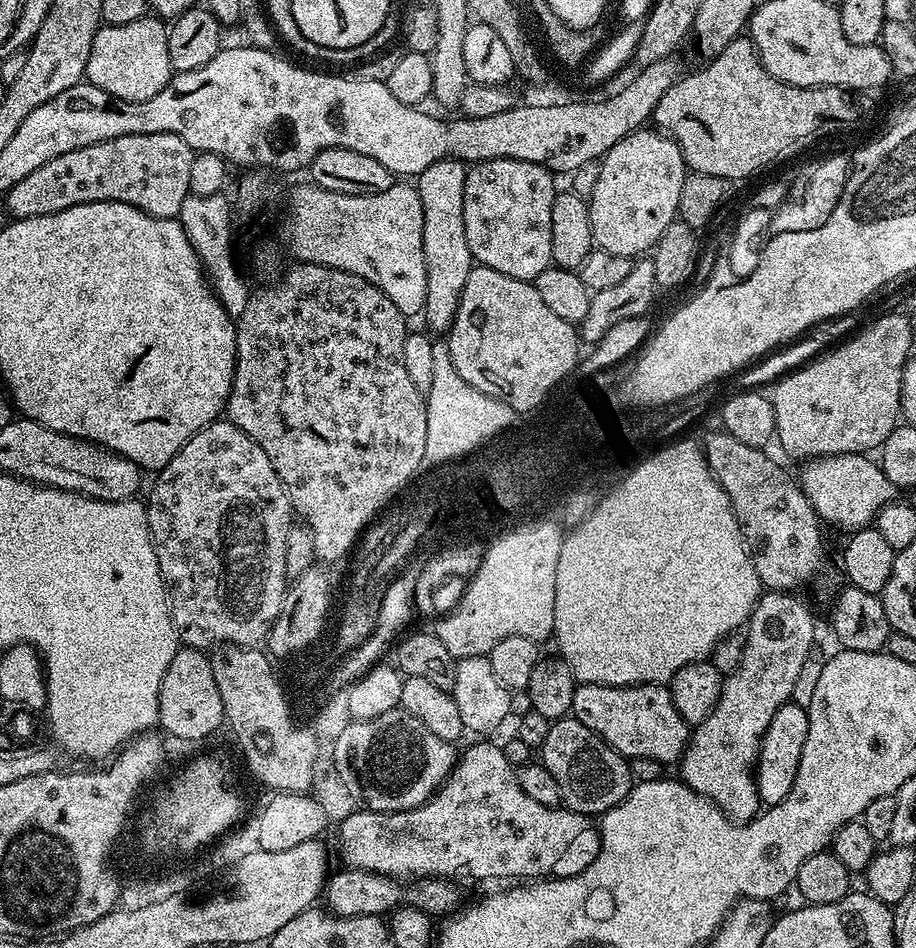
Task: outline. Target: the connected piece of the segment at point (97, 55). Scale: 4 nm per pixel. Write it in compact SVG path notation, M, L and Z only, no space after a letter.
M147 15L125 24L104 24L94 34L94 46L90 46L84 75L87 83L126 102L146 102L146 98L154 98L154 94L158 94L174 75L165 21Z

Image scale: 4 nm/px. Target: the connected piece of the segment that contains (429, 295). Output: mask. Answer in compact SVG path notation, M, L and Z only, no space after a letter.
M449 158L426 166L414 184L422 198L422 254L426 254L426 302L422 320L433 333L438 332L436 334L447 333L452 327L462 286L466 286L466 278L474 267L462 218L467 177L465 161Z

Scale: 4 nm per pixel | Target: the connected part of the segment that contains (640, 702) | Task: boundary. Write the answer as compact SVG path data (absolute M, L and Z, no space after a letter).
M580 684L574 690L571 715L625 758L654 758L662 765L671 766L679 761L688 745L690 726L678 714L671 691L664 686L631 684L619 688Z

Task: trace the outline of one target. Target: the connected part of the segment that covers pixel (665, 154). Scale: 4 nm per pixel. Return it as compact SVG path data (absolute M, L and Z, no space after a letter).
M645 126L622 138L599 163L601 173L588 200L593 245L629 258L651 253L666 226L677 219L678 194L686 175L682 150L671 136Z

